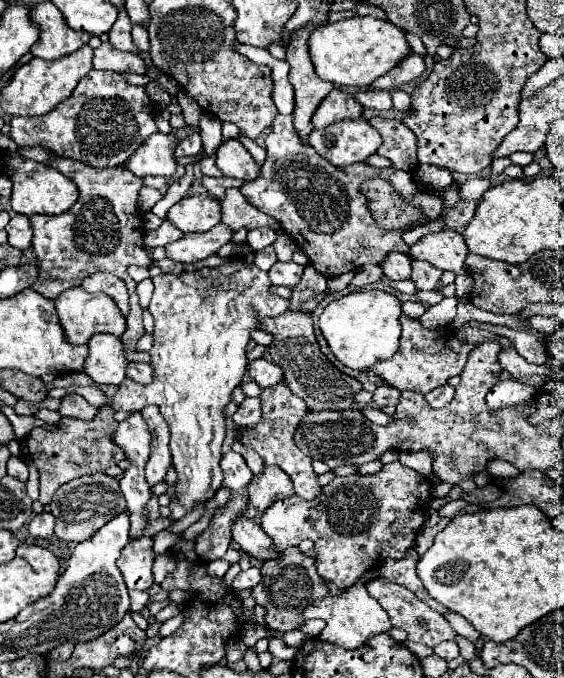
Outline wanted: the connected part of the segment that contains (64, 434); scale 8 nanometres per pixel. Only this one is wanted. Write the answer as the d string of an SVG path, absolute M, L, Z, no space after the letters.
M102 407L98 417L90 423L80 419L62 419L58 431L46 431L42 427L34 427L26 439L30 457L34 459L40 471L40 503L50 503L54 491L68 483L74 477L88 473L104 473L104 469L120 463L124 459L122 449L112 443L110 435L116 429L114 411L110 407Z

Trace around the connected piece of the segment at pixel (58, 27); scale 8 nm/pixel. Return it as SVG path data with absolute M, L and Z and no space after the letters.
M50 1L32 7L30 15L32 15L32 21L38 23L40 27L38 43L30 51L34 57L54 61L78 51L90 39L90 35L66 27L62 13Z

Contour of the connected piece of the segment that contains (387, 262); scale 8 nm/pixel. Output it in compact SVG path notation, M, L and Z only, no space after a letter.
M388 253L380 263L380 267L382 267L382 273L392 281L410 277L410 257L404 253Z

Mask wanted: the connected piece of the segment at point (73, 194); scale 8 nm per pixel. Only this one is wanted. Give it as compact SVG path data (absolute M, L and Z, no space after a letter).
M16 153L8 157L8 167L14 169L14 175L10 177L14 183L10 205L16 213L22 213L22 215L34 215L34 213L60 215L64 211L68 211L78 199L78 187L56 169L50 169L50 167L36 163L36 161L22 159Z

